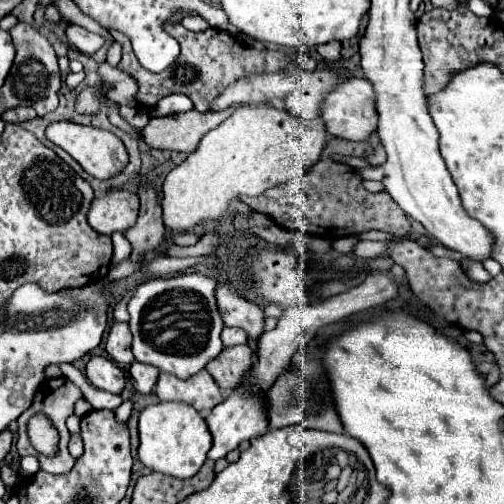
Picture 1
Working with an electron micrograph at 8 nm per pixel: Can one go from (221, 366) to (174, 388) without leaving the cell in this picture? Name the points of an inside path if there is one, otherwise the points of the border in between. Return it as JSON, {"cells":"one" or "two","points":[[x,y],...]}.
{"cells":"two","points":[[206,368],[212,379],[216,382],[216,385],[225,392]]}

